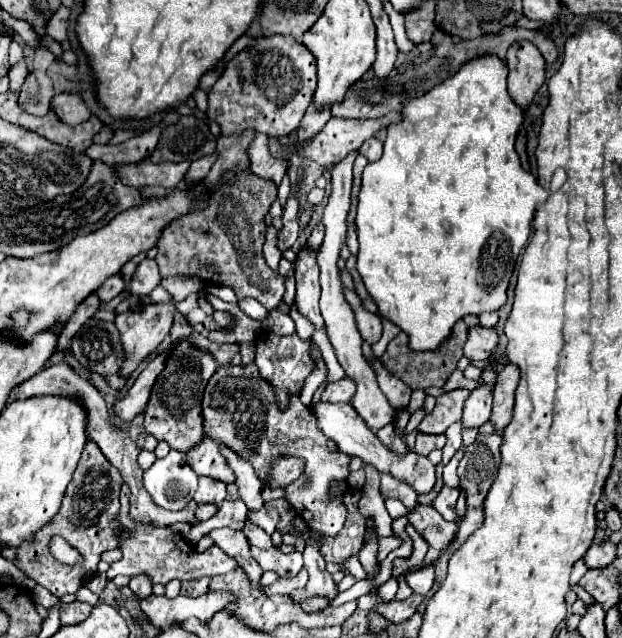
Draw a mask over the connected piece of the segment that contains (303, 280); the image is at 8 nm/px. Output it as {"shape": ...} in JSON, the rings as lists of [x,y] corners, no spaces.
{"shape":[[[298,252],[296,260],[296,308],[306,316],[316,330],[324,330],[322,314],[318,312],[318,262],[316,252]]]}

